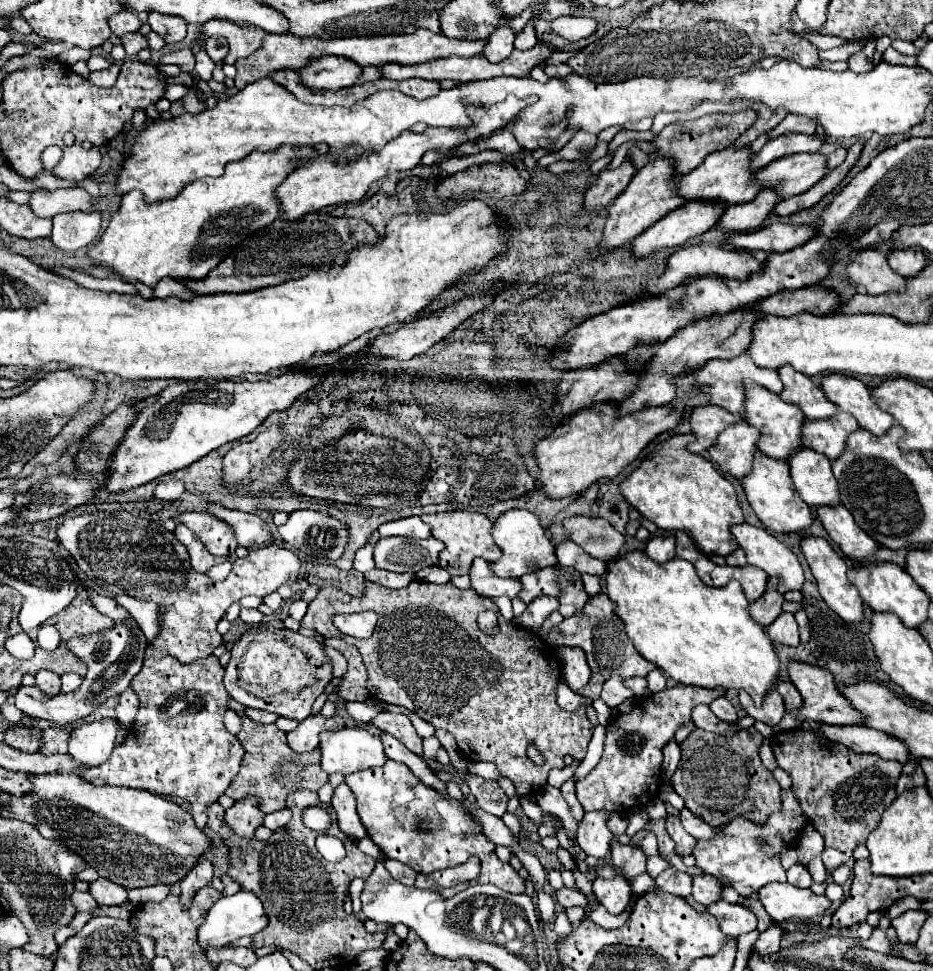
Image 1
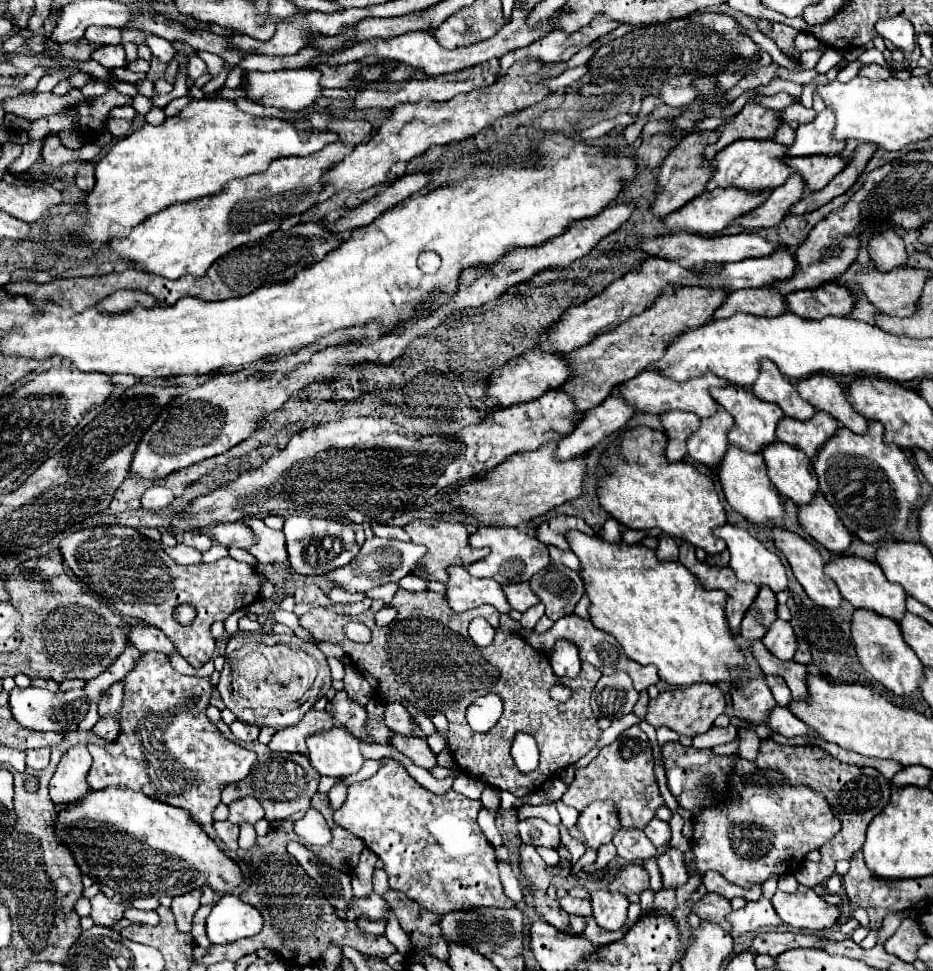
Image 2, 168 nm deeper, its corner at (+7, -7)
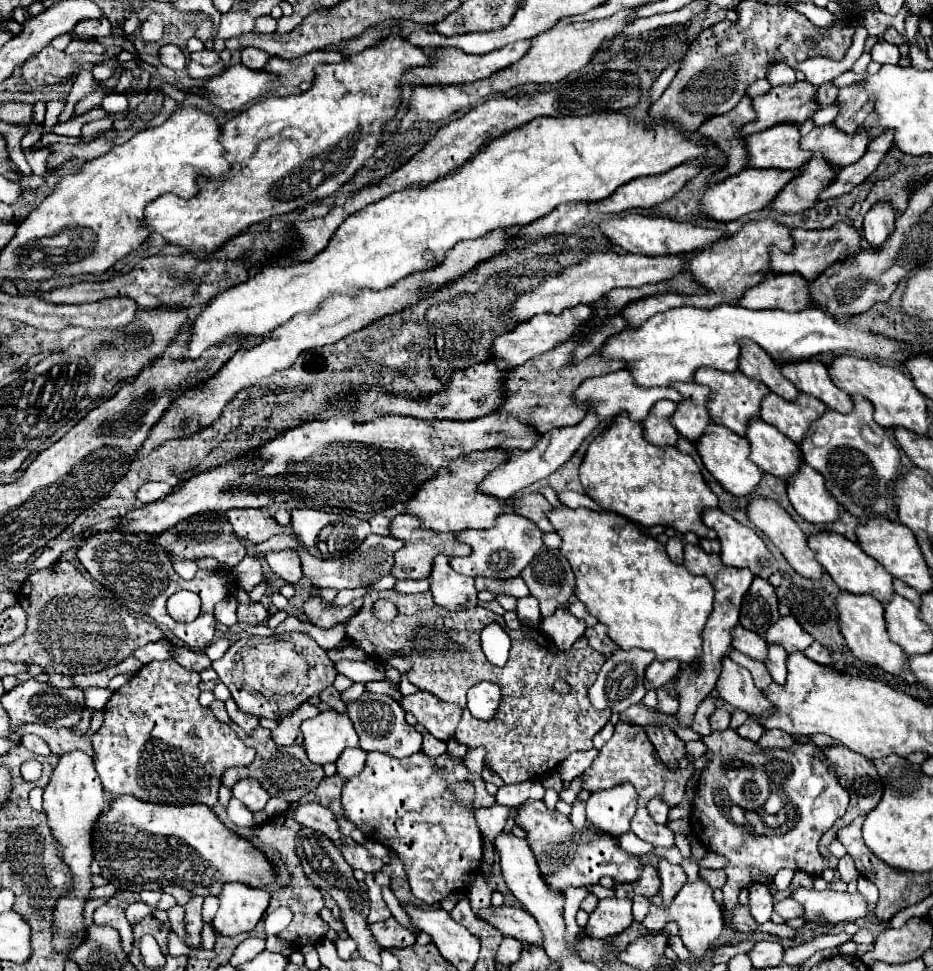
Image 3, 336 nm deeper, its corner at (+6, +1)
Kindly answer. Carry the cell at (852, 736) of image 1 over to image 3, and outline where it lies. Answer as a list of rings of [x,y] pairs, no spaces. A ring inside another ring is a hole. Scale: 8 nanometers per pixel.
[[[723,659],[723,671],[717,681],[717,695],[737,709],[743,709],[749,717],[767,717],[775,713],[775,707],[753,685],[747,669],[739,667],[731,659]]]

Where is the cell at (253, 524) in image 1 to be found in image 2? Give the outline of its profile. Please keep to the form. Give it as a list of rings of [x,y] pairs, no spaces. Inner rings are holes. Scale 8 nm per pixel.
[[[258,517],[244,519],[244,521],[246,521],[246,525],[254,531],[254,535],[258,535],[258,543],[248,549],[248,551],[258,559],[258,563],[260,563],[260,565],[276,563],[278,567],[282,567],[282,569],[286,569],[288,573],[292,573],[292,567],[290,567],[290,563],[288,563],[286,545],[284,545],[284,533],[266,527],[264,521],[258,519]]]

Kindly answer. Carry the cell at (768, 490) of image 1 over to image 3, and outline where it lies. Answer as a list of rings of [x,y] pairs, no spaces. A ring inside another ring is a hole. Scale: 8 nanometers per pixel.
[[[709,425],[703,433],[703,437],[697,441],[697,451],[699,451],[707,471],[723,485],[725,491],[729,491],[735,497],[751,495],[763,477],[763,471],[759,467],[755,467],[755,463],[749,461],[749,449],[751,447],[745,437],[739,437],[733,431],[727,431],[727,427],[719,427],[719,425]]]

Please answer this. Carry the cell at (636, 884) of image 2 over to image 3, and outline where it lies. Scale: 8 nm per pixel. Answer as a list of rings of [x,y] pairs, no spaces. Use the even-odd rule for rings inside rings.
[[[645,865],[641,877],[635,883],[625,883],[625,885],[617,883],[615,895],[617,897],[635,897],[635,895],[649,897],[649,895],[659,893],[659,887],[661,887],[661,881],[659,881],[657,869],[653,865]]]

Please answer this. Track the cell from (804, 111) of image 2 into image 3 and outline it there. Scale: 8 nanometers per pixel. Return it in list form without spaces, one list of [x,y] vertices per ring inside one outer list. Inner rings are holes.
[[[825,83],[823,87],[819,87],[819,91],[817,91],[817,97],[815,97],[815,101],[817,101],[819,109],[823,109],[823,107],[831,105],[831,103],[835,101],[835,97],[837,97],[837,87],[833,87],[833,85]]]

